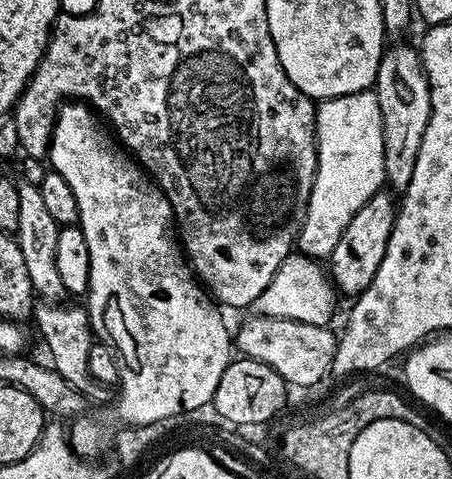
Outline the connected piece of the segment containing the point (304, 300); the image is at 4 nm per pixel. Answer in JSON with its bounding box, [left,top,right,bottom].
[253,254,336,325]

